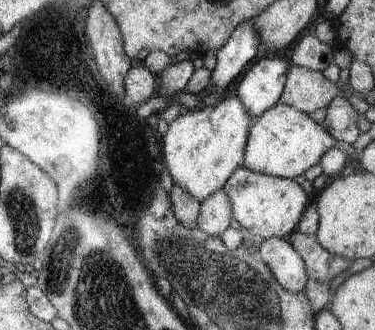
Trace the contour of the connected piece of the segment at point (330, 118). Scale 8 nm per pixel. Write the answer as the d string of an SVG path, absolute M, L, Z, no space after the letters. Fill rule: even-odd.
M339 93L335 99L326 107L325 129L338 141L355 143L359 137L357 126L357 115L359 114L349 102L347 94Z

